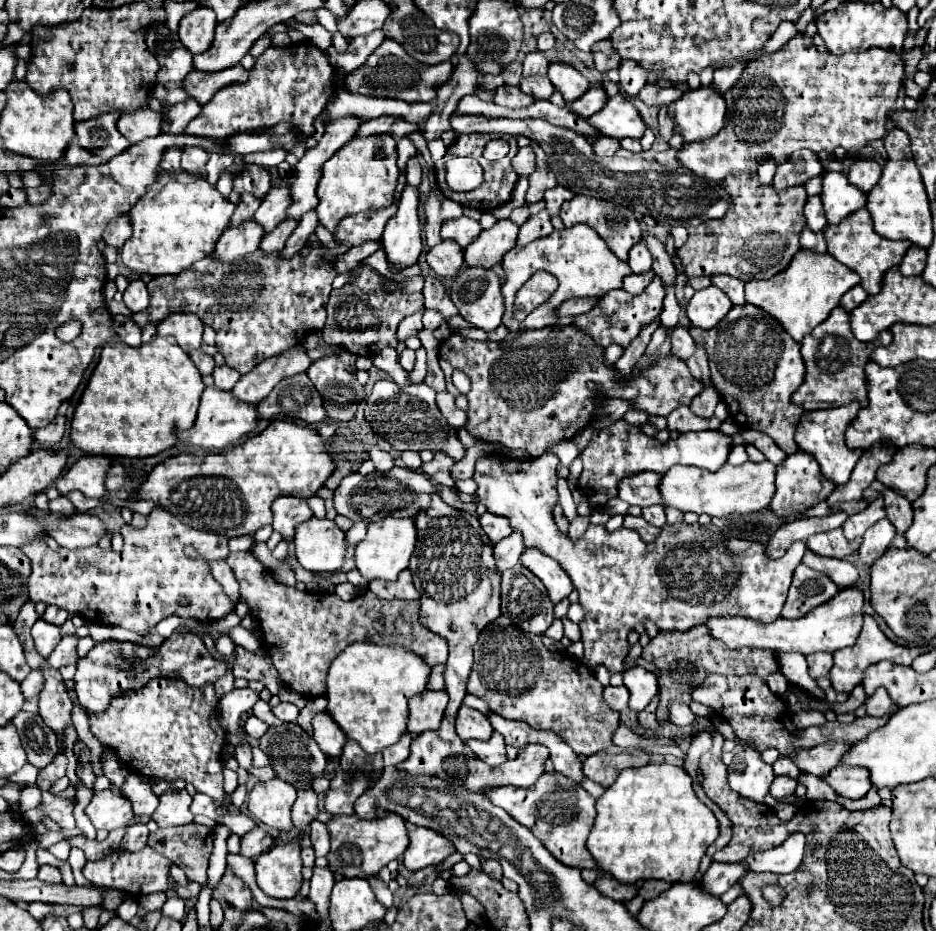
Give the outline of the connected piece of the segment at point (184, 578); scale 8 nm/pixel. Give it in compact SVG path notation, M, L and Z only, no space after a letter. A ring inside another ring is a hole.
M161 509L149 513L149 523L143 529L131 529L131 524L125 525L120 530L124 541L123 555L113 549L101 551L99 547L52 550L43 539L27 543L23 553L31 559L32 566L29 599L35 603L43 601L47 605L57 605L71 615L81 613L81 617L99 625L115 625L135 633L145 633L169 615L217 621L233 611L233 601L215 581L207 565L209 559L225 559L229 553L229 541L225 535L185 527L175 515ZM187 543L199 551L199 559L191 561L185 557L183 545ZM181 597L185 597L189 605L181 607Z

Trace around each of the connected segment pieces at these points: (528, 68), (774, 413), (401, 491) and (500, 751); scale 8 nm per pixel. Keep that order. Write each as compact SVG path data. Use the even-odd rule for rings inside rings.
M529 53L523 61L523 75L545 75L545 67L549 67L549 59L543 53Z
M749 303L735 305L717 327L709 331L691 327L689 333L695 343L705 345L711 379L737 427L765 431L787 455L795 453L799 447L793 435L801 415L805 413L805 409L791 403L791 395L797 391L801 377L805 375L799 343L789 339L771 315Z
M393 467L391 471L385 473L371 473L367 477L361 477L359 473L351 473L347 475L341 485L335 491L333 503L337 513L341 515L349 515L353 519L361 519L361 517L371 517L375 515L375 511L391 515L391 517L415 517L421 511L425 511L431 503L431 495L439 493L437 485L431 483L423 473L417 473L413 469L405 469L405 467Z
M493 731L493 735L491 735L489 741L469 741L467 745L471 747L471 751L481 761L485 761L491 767L497 767L497 765L501 765L501 763L507 761L507 755L505 755L505 739L497 731Z

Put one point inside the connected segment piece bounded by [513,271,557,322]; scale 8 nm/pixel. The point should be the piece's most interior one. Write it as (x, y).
(541, 286)

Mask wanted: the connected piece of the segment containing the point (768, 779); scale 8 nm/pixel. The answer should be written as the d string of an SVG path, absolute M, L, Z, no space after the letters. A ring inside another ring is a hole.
M735 751L733 763L727 767L729 785L735 793L755 803L763 803L775 779L771 765L763 763L757 751Z

